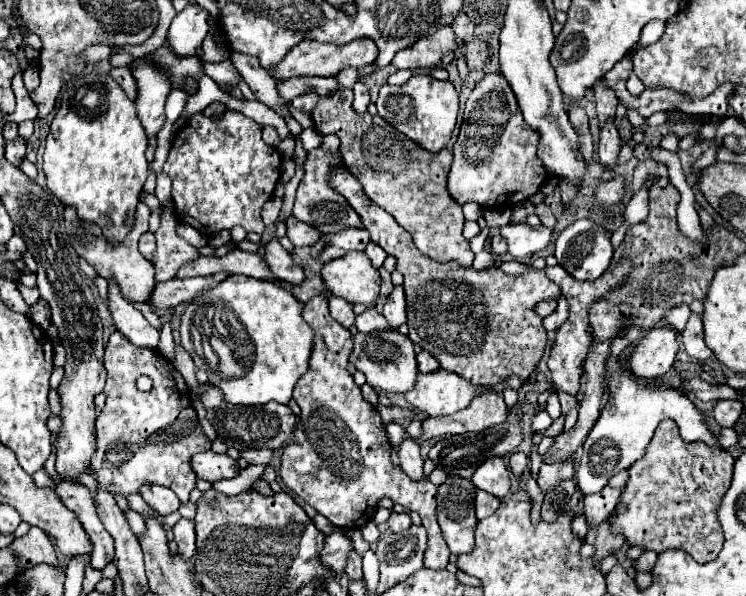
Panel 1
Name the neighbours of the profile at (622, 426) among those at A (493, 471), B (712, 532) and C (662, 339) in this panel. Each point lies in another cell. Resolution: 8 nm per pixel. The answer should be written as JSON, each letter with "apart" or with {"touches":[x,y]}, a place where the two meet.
{"A":"apart","B":{"touches":[679,435]},"C":{"touches":[629,370]}}

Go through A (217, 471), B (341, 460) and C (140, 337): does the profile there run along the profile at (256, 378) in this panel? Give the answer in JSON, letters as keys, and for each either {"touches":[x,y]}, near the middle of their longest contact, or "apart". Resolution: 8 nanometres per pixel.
{"A":"apart","B":{"touches":[311,348]},"C":"apart"}

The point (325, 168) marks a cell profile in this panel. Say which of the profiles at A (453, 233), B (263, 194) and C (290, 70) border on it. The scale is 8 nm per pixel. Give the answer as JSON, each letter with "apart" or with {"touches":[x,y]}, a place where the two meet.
{"A":{"touches":[341,157]},"B":"apart","C":"apart"}

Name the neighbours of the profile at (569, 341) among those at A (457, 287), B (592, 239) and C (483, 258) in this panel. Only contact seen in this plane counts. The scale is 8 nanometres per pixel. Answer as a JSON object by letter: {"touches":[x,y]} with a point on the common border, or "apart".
{"A":{"touches":[553,281]},"B":{"touches":[580,279]},"C":"apart"}

